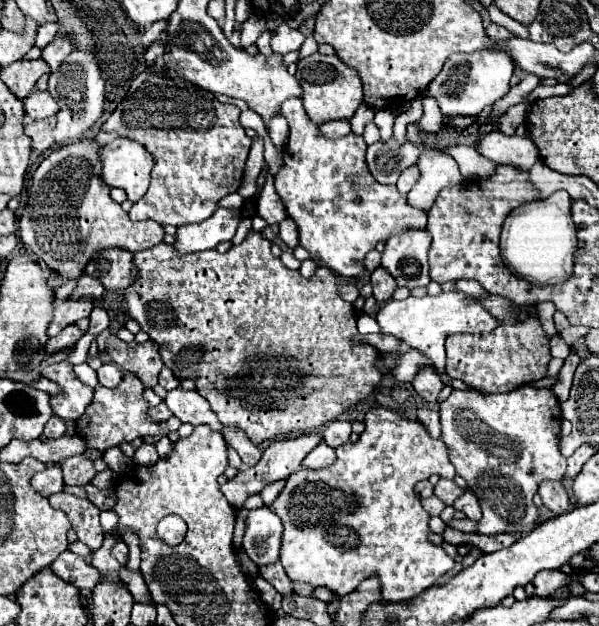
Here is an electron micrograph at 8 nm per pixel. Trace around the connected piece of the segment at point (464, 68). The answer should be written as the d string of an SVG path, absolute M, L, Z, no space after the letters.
M486 49L474 53L450 55L444 69L430 83L428 95L432 95L444 117L480 117L498 99L510 91L510 77L514 73L514 63L506 53L490 53Z

